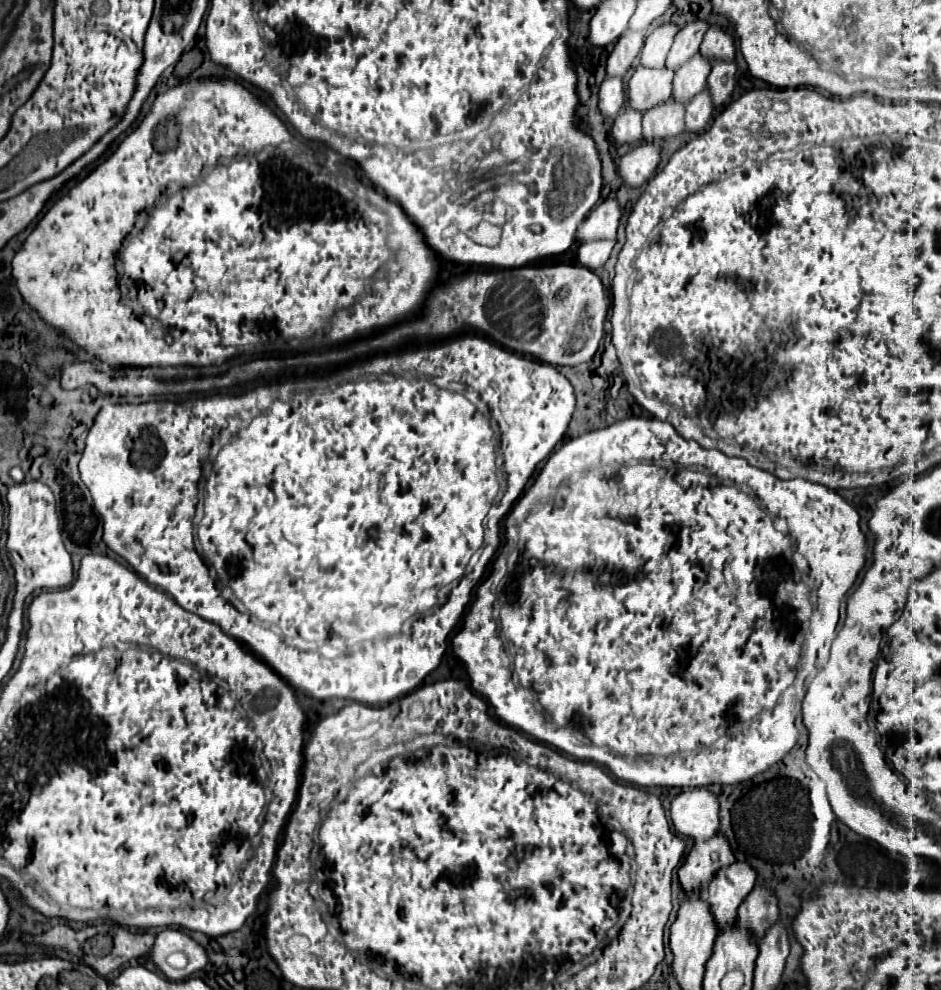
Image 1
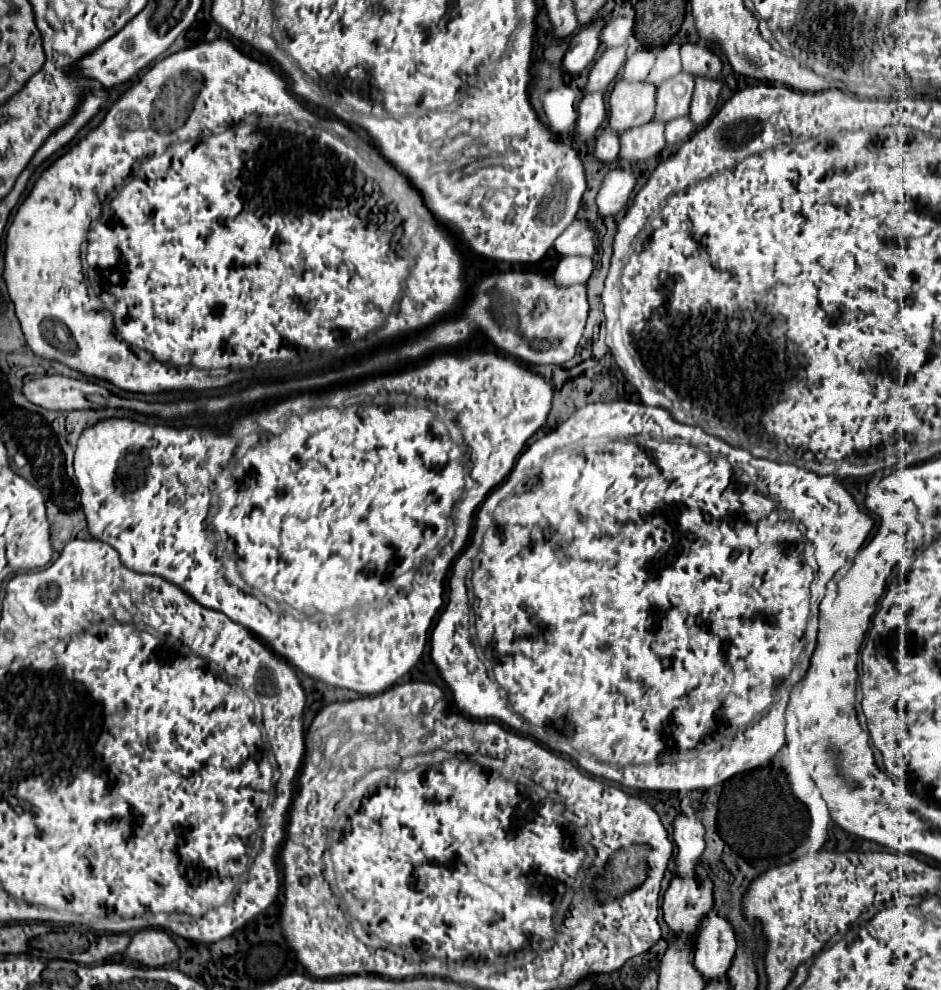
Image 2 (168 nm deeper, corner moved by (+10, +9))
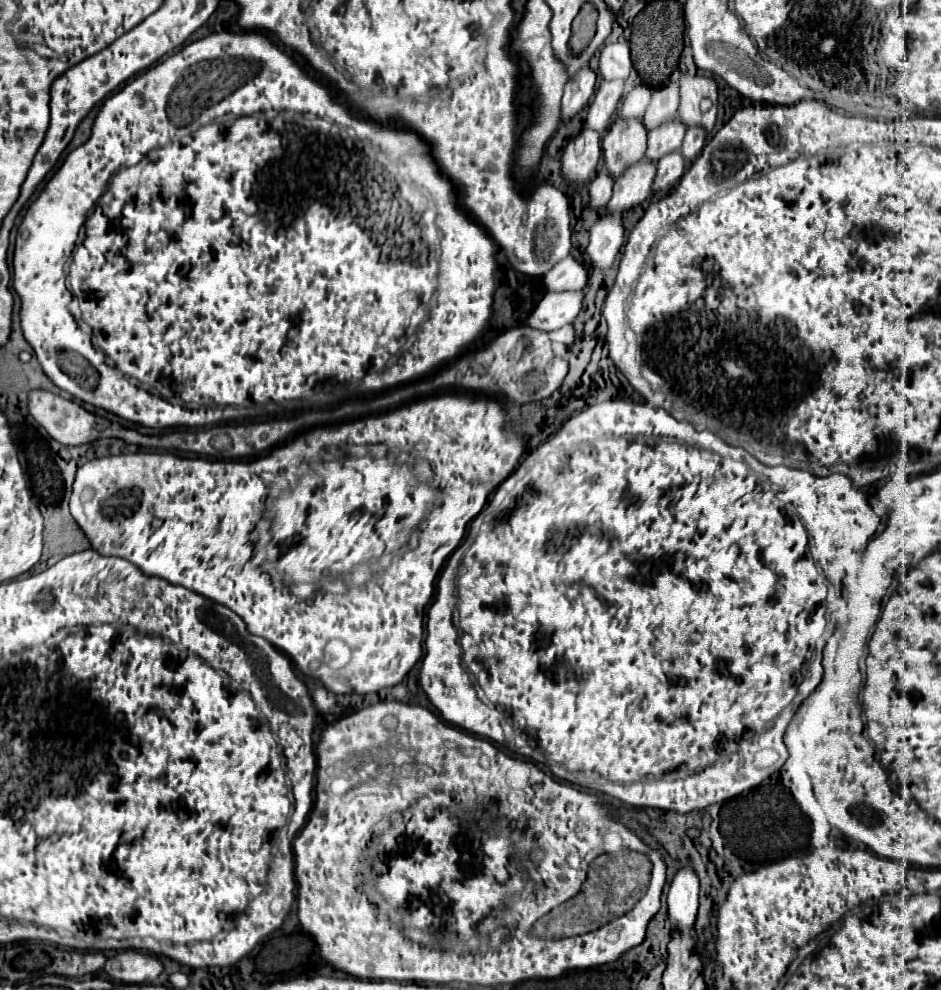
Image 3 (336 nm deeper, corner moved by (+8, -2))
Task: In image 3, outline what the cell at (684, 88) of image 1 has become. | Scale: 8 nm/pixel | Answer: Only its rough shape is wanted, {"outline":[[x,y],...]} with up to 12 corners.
{"outline":[[679,117],[649,131],[649,159],[681,147],[685,123]]}

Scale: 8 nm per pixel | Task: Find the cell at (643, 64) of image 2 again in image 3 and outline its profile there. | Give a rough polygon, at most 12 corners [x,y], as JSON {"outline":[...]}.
{"outline":[[635,85],[621,105],[621,117],[641,117],[651,87]]}

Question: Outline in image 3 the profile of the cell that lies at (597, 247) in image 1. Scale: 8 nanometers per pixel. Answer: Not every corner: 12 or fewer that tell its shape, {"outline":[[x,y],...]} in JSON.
{"outline":[[585,289],[549,291],[527,325],[553,331],[581,311]]}

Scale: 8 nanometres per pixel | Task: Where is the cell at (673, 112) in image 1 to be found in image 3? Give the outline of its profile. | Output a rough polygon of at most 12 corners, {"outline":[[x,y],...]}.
{"outline":[[647,157],[615,179],[607,209],[623,213],[651,195],[657,163]]}

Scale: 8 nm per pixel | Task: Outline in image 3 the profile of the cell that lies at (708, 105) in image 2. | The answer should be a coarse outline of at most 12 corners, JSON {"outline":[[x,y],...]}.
{"outline":[[703,127],[687,129],[681,153],[695,159],[705,145]]}

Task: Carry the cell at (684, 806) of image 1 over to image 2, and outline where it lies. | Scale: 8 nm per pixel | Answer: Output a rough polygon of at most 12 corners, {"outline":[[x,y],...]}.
{"outline":[[687,814],[675,818],[677,876],[695,874],[705,850],[703,824]]}

